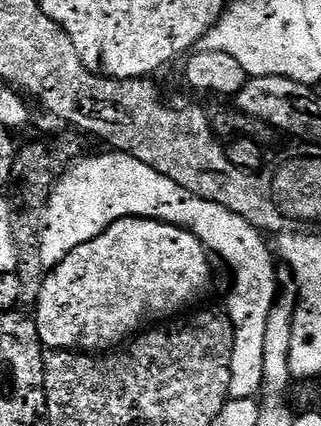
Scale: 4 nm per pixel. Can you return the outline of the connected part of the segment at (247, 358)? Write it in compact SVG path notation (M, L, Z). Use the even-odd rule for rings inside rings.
M104 151L97 157L85 156L77 160L65 172L64 176L56 183L50 199L48 200L48 215L42 235L42 263L45 270L51 269L74 247L82 247L82 243L90 243L102 231L106 231L115 221L121 221L127 217L150 217L153 221L164 221L167 225L177 225L195 235L203 243L209 253L220 257L232 268L232 294L228 297L226 312L228 318L232 320L234 326L234 351L231 355L231 377L229 398L253 398L257 396L263 388L264 376L262 375L262 359L264 358L264 344L266 343L266 319L272 310L274 292L272 293L272 253L268 250L268 245L263 241L261 230L256 229L242 215L234 215L226 211L218 203L210 203L174 183L174 179L166 179L154 167L146 167L138 159L134 159L128 153L117 153L115 151Z

